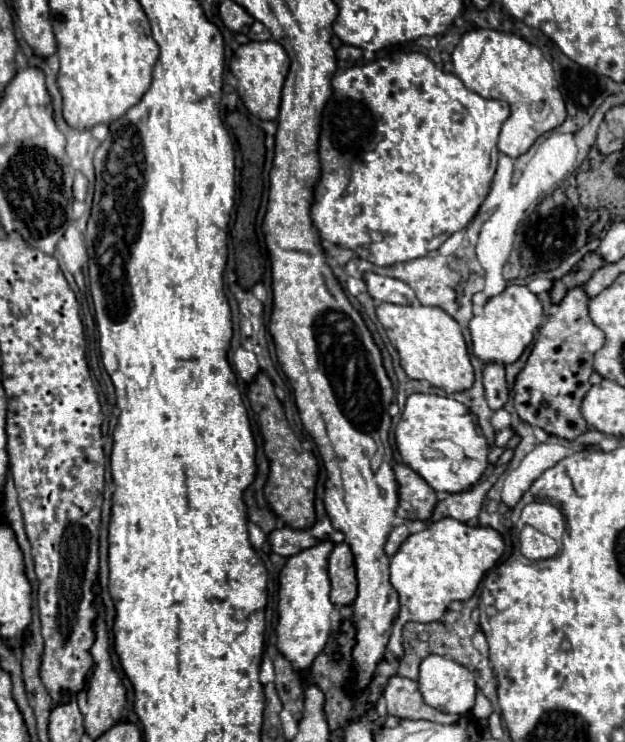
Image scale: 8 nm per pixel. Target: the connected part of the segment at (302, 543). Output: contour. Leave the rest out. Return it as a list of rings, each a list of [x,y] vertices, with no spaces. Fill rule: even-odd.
[[[283,527],[283,529],[273,529],[269,533],[269,543],[275,553],[279,553],[283,557],[291,557],[291,555],[319,543],[319,539],[311,537],[307,531]]]

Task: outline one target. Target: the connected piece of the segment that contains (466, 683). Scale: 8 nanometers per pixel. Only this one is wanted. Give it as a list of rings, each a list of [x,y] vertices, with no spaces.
[[[439,655],[425,657],[419,667],[417,683],[419,683],[419,691],[423,695],[423,701],[443,713],[469,713],[471,707],[475,705],[475,691],[477,691],[475,675],[467,667],[455,663],[447,657],[439,657]]]

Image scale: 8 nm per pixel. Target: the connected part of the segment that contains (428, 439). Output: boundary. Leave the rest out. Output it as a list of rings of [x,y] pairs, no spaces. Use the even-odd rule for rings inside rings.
[[[425,393],[409,395],[405,409],[401,413],[401,421],[397,423],[395,429],[395,443],[403,463],[407,463],[413,471],[417,471],[435,491],[447,491],[447,493],[467,491],[473,483],[479,481],[479,477],[487,467],[489,445],[481,435],[473,413],[463,403],[451,397],[425,395]],[[439,439],[449,439],[463,449],[465,457],[461,461],[461,467],[453,467],[453,461],[449,457],[445,457],[437,449],[431,449],[431,443]]]

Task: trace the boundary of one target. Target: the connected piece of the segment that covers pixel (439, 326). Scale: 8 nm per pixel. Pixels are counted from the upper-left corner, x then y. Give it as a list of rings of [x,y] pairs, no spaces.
[[[381,303],[377,317],[401,355],[401,365],[411,379],[427,379],[445,393],[465,391],[473,385],[473,367],[459,323],[439,307]]]

